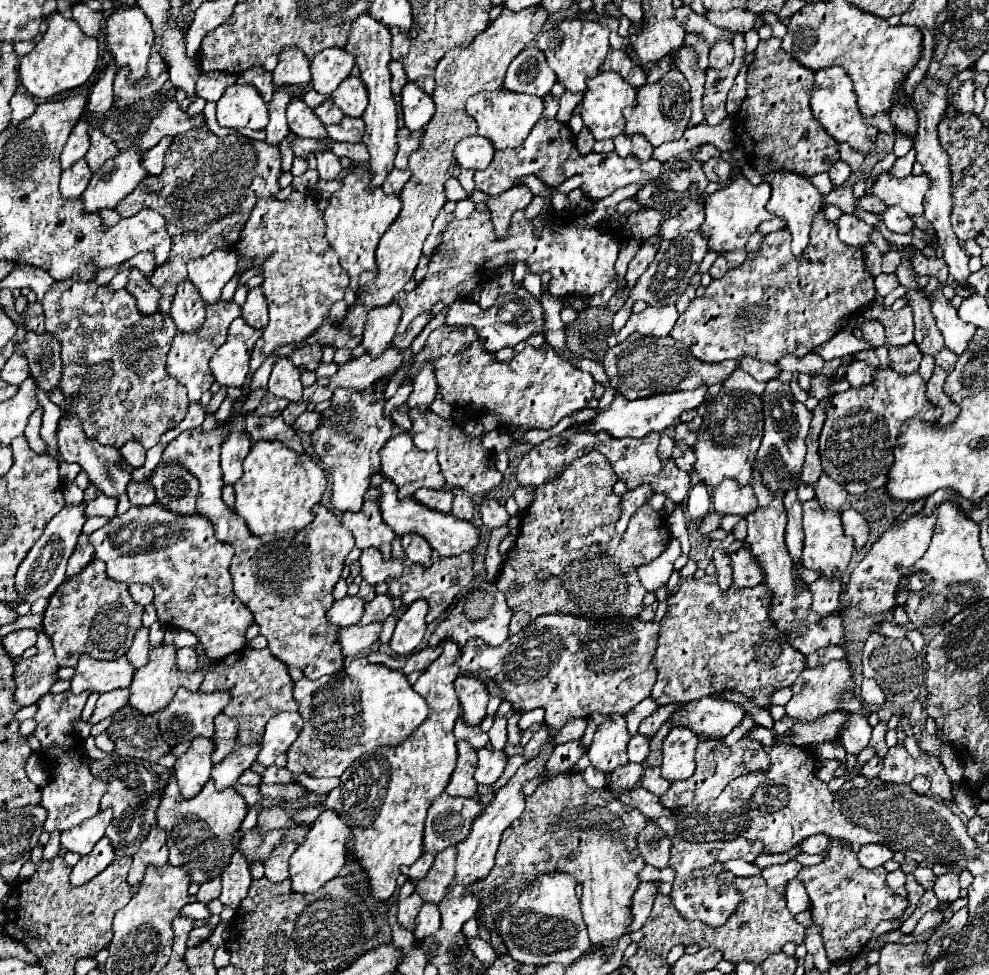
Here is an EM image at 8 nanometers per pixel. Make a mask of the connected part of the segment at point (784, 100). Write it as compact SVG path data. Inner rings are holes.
M761 40L755 60L747 70L747 96L735 114L735 140L743 144L749 160L765 158L769 164L761 174L789 170L807 178L829 168L839 160L839 144L821 128L809 108L815 72L801 66L781 48L781 40Z

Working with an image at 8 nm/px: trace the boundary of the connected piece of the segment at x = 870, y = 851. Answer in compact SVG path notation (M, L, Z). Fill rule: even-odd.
M881 844L861 846L857 854L859 854L859 862L861 862L861 866L865 866L867 870L879 868L879 866L883 866L887 860L893 858L893 852L891 852L887 846L881 846Z

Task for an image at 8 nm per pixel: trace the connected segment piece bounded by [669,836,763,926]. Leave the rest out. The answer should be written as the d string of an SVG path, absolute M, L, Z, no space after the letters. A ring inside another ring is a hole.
M675 836L672 840L671 860L669 866L675 868L675 880L671 890L673 906L689 920L701 920L711 926L721 926L733 914L741 894L735 888L719 888L717 874L723 870L721 864L729 858L743 858L745 862L753 862L763 852L761 842L750 844L745 838L727 841L691 843Z

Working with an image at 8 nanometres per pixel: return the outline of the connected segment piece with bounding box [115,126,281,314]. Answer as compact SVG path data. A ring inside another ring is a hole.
M201 126L173 140L165 156L165 170L159 176L145 176L115 208L121 216L135 216L141 208L153 208L167 222L173 248L167 262L147 276L147 282L161 292L157 312L169 314L173 294L177 286L185 282L185 264L191 258L207 256L215 250L233 250L257 200L277 198L279 176L279 148L267 142L255 142L239 132L219 138L207 126Z

